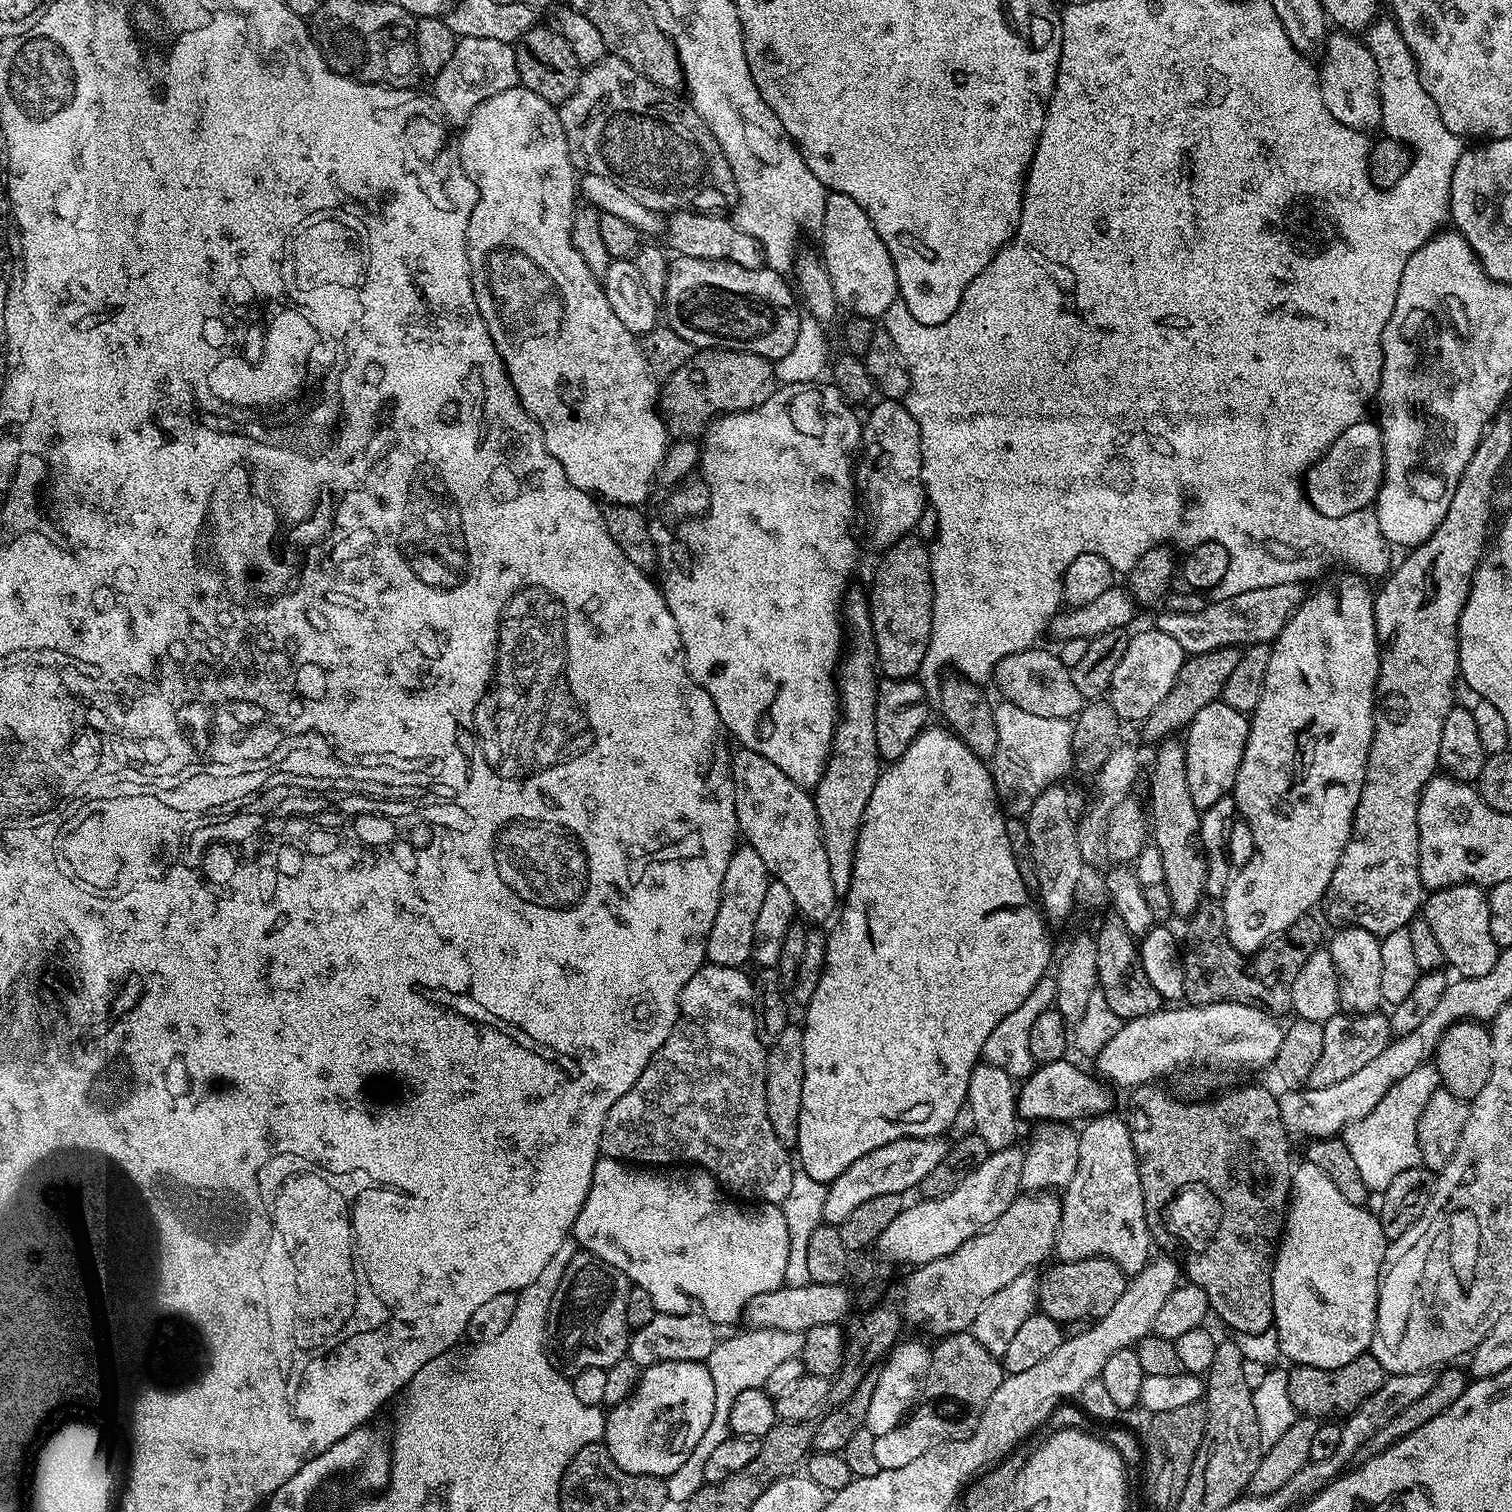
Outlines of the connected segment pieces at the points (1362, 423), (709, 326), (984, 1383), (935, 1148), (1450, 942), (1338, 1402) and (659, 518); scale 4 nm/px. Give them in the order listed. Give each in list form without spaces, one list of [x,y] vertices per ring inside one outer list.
[[[1365,418],[1350,426],[1322,454],[1316,463],[1308,469],[1302,483],[1304,494],[1326,518],[1342,518],[1346,514],[1354,514],[1354,510],[1372,508],[1376,495],[1380,492],[1380,484],[1384,481],[1384,443],[1379,423]]]
[[[676,256],[668,265],[662,312],[663,315],[664,312],[668,315],[667,327],[682,334],[682,338],[686,338],[686,342],[690,342],[697,349],[746,350],[750,354],[758,354],[775,362],[790,354],[790,350],[794,350],[794,342],[798,342],[798,330],[802,319],[797,293],[793,285],[789,281],[787,284],[784,280],[787,279],[781,273],[767,266],[747,268],[725,260]]]
[[[971,1331],[956,1332],[954,1335],[943,1337],[933,1345],[932,1356],[930,1360],[930,1369],[927,1370],[927,1376],[924,1379],[924,1387],[922,1394],[925,1399],[942,1400],[948,1398],[956,1402],[965,1404],[968,1408],[979,1410],[986,1406],[986,1402],[990,1402],[990,1398],[994,1394],[994,1390],[998,1390],[998,1386],[1002,1386],[1004,1377],[1003,1363],[997,1357],[992,1356],[988,1350],[980,1342],[978,1338],[972,1336]]]
[[[945,1137],[899,1139],[864,1154],[827,1185],[822,1220],[839,1226],[855,1207],[862,1205],[869,1198],[876,1198],[881,1194],[905,1195],[911,1189],[917,1189],[923,1178],[926,1178],[926,1174],[930,1174],[948,1153],[950,1144],[946,1141]]]
[[[1455,884],[1449,888],[1437,888],[1425,899],[1422,905],[1422,917],[1434,930],[1435,939],[1442,948],[1447,967],[1452,967],[1461,977],[1481,976],[1494,970],[1494,962],[1500,957],[1501,949],[1497,948],[1490,935],[1490,906],[1488,894],[1478,884]]]
[[[1370,1354],[1346,1362],[1337,1368],[1319,1368],[1298,1364],[1287,1369],[1289,1376],[1289,1396],[1297,1413],[1308,1418],[1344,1418],[1358,1410],[1374,1390],[1382,1386],[1386,1378],[1384,1367]]]
[[[831,382],[780,384],[776,393],[766,398],[762,406],[716,417],[703,433],[704,445],[701,448],[696,442],[676,442],[669,447],[654,481],[656,509],[650,512],[648,521],[660,572],[658,584],[666,606],[670,606],[670,614],[674,614],[674,622],[678,622],[684,661],[688,663],[692,681],[710,694],[725,733],[731,739],[733,736],[737,745],[754,750],[754,754],[762,754],[762,758],[770,758],[786,778],[809,790],[815,789],[832,755],[832,739],[838,719],[834,673],[842,655],[842,601],[850,587],[848,579],[856,568],[856,540],[852,537],[852,519],[858,516],[854,457],[862,444],[862,424],[859,419],[856,421],[855,414],[848,408],[852,409],[849,401]]]

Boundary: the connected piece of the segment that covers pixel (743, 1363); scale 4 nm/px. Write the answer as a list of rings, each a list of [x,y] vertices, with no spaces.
[[[760,1328],[744,1330],[744,1333],[738,1336],[728,1336],[725,1340],[723,1337],[716,1343],[706,1362],[710,1370],[710,1378],[714,1378],[714,1414],[710,1418],[710,1426],[706,1426],[702,1438],[698,1438],[698,1446],[694,1446],[690,1458],[686,1458],[686,1462],[682,1462],[682,1466],[678,1466],[678,1470],[674,1470],[674,1474],[667,1476],[666,1480],[669,1485],[700,1486],[704,1484],[706,1461],[710,1458],[712,1451],[716,1447],[722,1446],[722,1442],[726,1442],[729,1438],[730,1406],[734,1406],[734,1398],[738,1398],[738,1394],[742,1394],[742,1390],[763,1388],[766,1378],[770,1378],[770,1373],[781,1362],[787,1362],[788,1359],[799,1356],[803,1341],[803,1335],[798,1332]]]

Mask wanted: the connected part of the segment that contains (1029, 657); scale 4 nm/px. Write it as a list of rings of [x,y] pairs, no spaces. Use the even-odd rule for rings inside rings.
[[[1033,646],[1018,654],[1010,654],[996,664],[994,681],[1004,695],[1001,697],[1007,703],[1018,706],[1018,710],[1027,710],[1029,714],[1038,714],[1041,718],[1072,720],[1084,709],[1084,696],[1078,694],[1072,670],[1062,664],[1057,653],[1040,647]]]

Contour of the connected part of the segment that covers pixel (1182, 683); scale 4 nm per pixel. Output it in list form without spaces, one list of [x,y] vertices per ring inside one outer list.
[[[1219,648],[1210,650],[1206,654],[1188,656],[1178,671],[1169,693],[1139,725],[1141,738],[1149,746],[1155,746],[1164,739],[1183,733],[1194,718],[1194,714],[1198,714],[1198,710],[1203,710],[1205,706],[1210,706],[1210,702],[1223,697],[1226,681],[1230,679],[1234,666],[1238,666],[1240,654],[1240,648]]]

